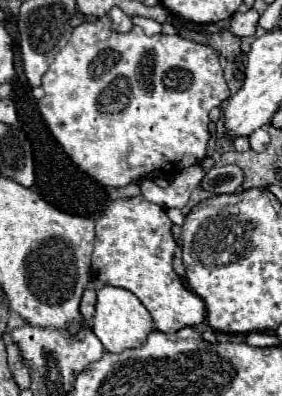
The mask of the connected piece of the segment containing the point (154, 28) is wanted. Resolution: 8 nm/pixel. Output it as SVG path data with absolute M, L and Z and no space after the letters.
M135 16L135 18L133 18L133 22L135 22L137 26L141 26L141 28L143 28L143 32L145 32L147 36L155 36L155 34L159 34L159 32L161 32L161 24L159 24L157 20L143 18L143 16Z

